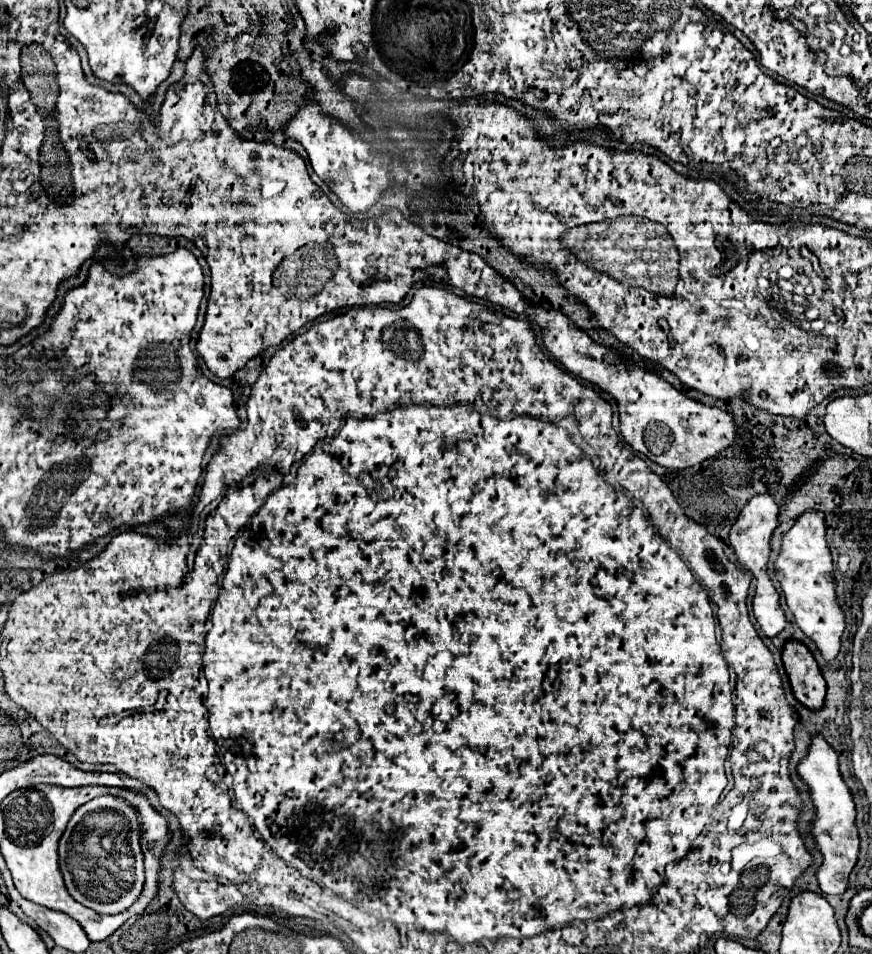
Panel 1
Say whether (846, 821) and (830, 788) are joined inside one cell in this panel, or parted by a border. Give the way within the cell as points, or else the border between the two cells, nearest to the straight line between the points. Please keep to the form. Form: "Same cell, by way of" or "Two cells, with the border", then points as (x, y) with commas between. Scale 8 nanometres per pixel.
Same cell, by way of (838, 802)

